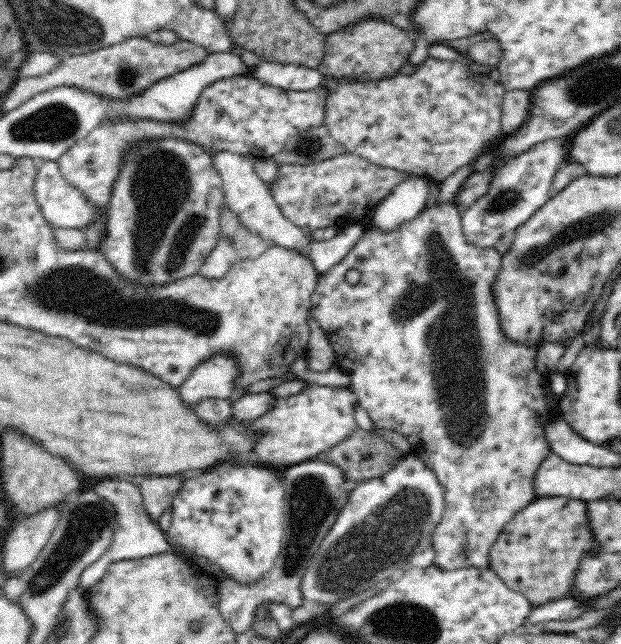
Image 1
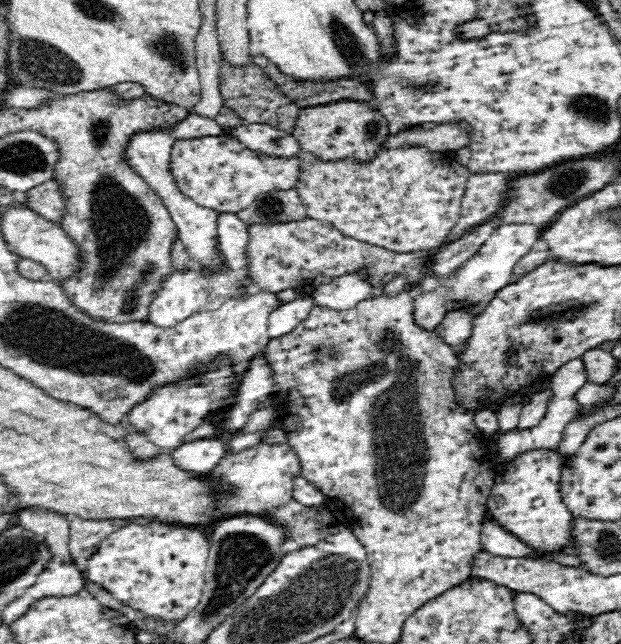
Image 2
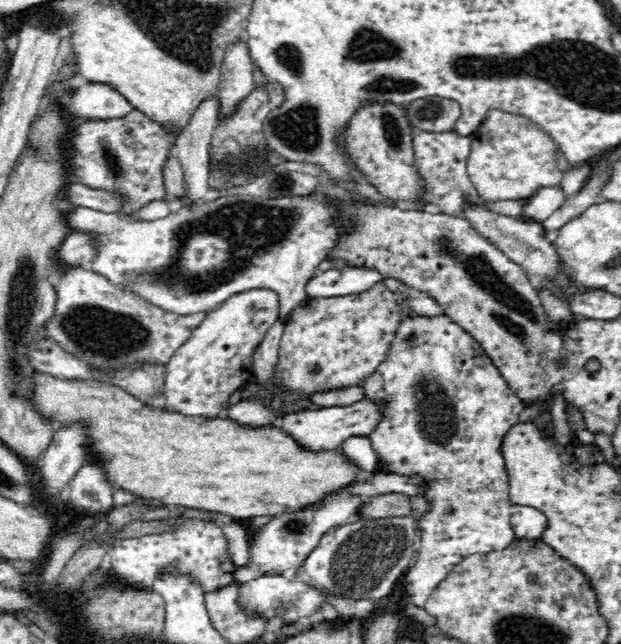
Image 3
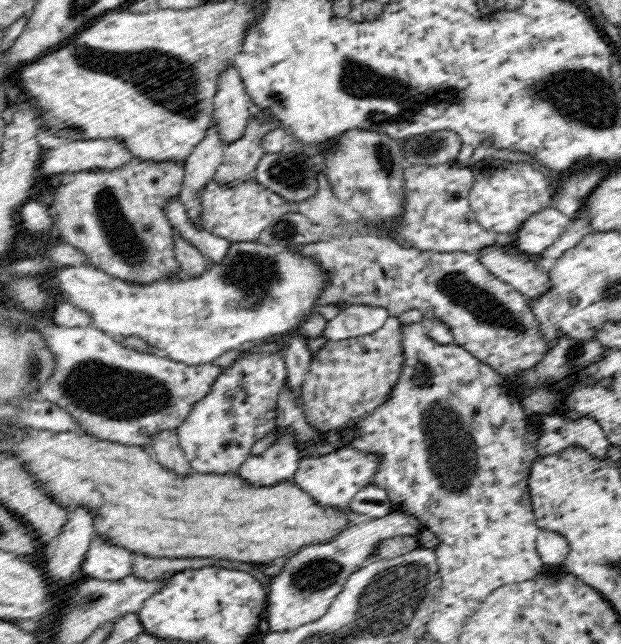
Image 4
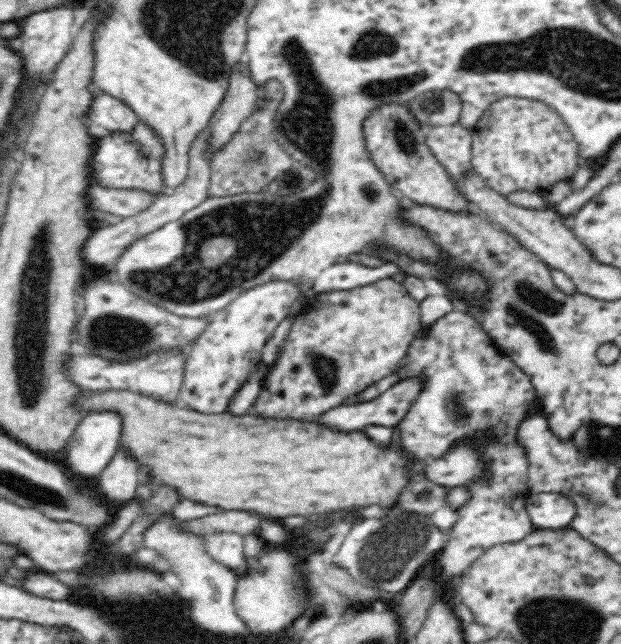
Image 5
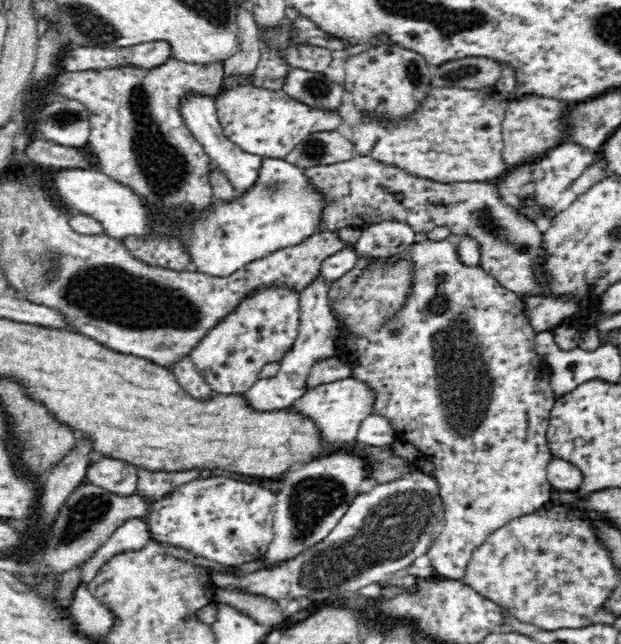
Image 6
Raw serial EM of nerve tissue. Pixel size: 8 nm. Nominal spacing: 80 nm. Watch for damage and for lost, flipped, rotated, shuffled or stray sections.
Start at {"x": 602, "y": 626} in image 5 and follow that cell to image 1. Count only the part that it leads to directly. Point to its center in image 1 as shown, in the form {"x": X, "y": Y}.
{"x": 538, "y": 551}

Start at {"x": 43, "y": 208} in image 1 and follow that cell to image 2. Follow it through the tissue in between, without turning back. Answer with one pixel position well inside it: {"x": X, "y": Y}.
{"x": 31, "y": 238}

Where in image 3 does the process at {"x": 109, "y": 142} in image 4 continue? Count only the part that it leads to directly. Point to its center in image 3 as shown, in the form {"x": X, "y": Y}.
{"x": 93, "y": 101}

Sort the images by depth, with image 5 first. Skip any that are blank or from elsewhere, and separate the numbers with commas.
5, 3, 4, 6, 2, 1

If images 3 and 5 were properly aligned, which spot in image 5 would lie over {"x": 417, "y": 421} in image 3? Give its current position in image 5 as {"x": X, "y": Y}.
{"x": 432, "y": 413}

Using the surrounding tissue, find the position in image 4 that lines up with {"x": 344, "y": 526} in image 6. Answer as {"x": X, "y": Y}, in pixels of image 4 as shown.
{"x": 335, "y": 605}

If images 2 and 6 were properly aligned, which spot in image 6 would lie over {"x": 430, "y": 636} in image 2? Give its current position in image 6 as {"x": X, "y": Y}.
{"x": 500, "y": 567}

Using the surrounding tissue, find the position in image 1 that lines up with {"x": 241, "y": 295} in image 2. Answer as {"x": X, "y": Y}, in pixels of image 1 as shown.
{"x": 291, "y": 236}

